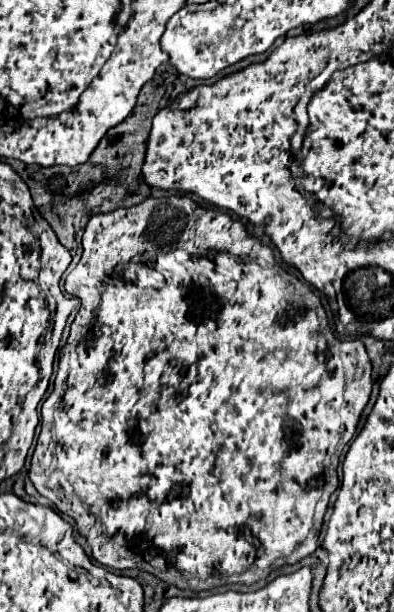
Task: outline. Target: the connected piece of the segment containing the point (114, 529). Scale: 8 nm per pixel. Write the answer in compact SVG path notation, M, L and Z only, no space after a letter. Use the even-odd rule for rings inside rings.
M148 198L132 208L96 214L84 230L82 246L84 254L78 266L70 270L64 280L66 292L80 298L80 310L70 326L68 342L60 350L60 368L54 390L42 404L42 430L30 464L30 480L36 490L46 496L58 512L74 518L78 532L88 540L92 554L100 564L118 570L146 570L176 588L200 592L228 582L252 584L264 580L272 570L298 562L314 552L318 548L316 542L328 508L328 496L338 488L338 476L332 472L332 480L328 480L328 472L338 466L336 458L354 436L372 390L372 366L364 344L340 342L332 334L324 336L328 324L318 294L314 294L308 284L302 284L298 278L282 270L274 260L272 250L252 238L242 222L224 212L206 210L190 198ZM238 572L246 574L246 580L224 580Z

